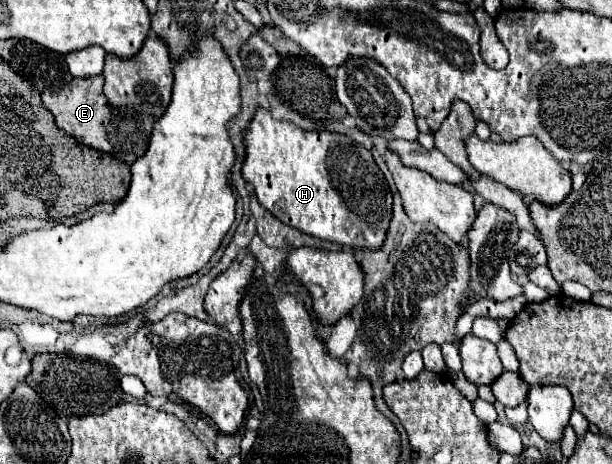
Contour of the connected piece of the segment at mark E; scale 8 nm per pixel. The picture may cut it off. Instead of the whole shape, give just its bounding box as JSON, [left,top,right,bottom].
[42,75,154,165]

